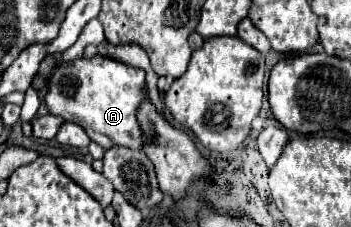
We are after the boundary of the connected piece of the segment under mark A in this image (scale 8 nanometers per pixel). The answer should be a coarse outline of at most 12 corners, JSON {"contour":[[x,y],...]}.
{"contour":[[99,54],[57,62],[49,114],[103,148],[135,150],[141,68]]}

